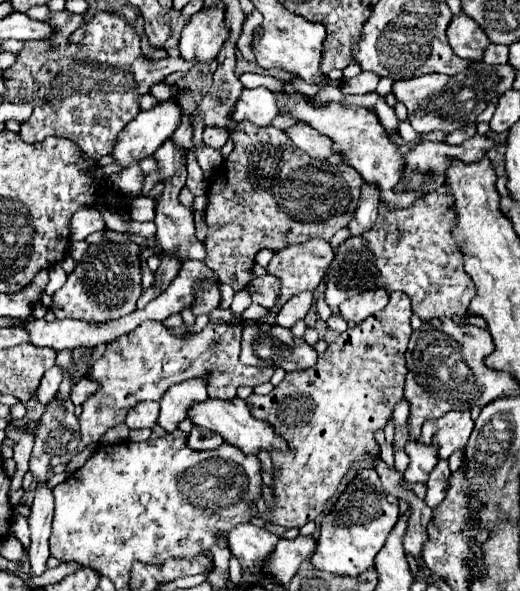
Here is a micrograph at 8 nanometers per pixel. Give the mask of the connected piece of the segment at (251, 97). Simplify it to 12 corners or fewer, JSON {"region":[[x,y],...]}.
{"region":[[268,88],[242,92],[232,118],[270,126],[280,110]]}

